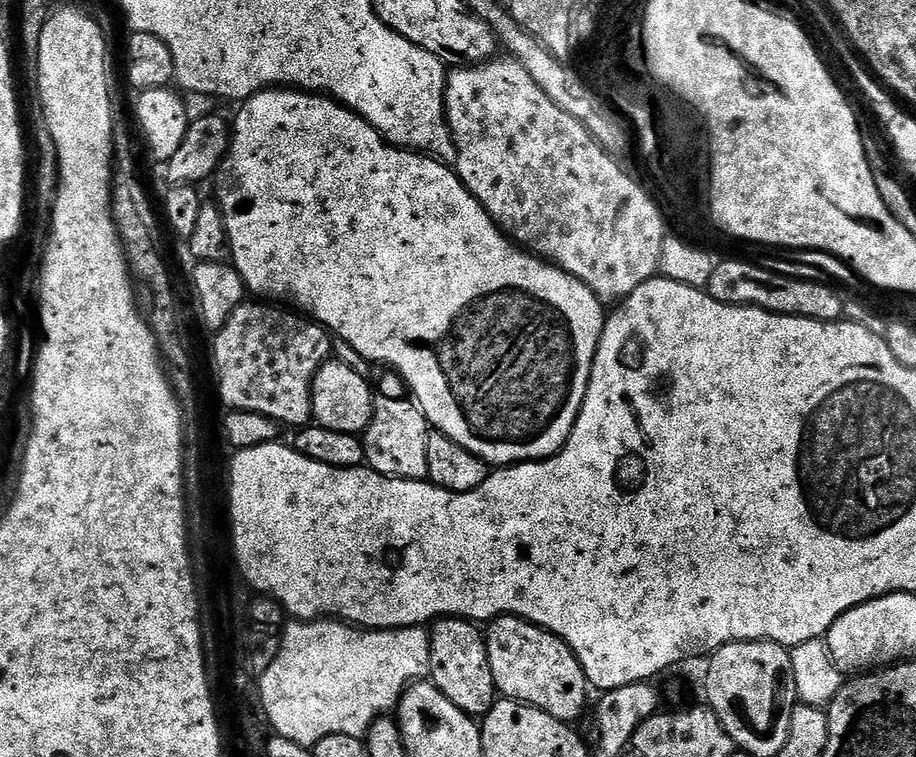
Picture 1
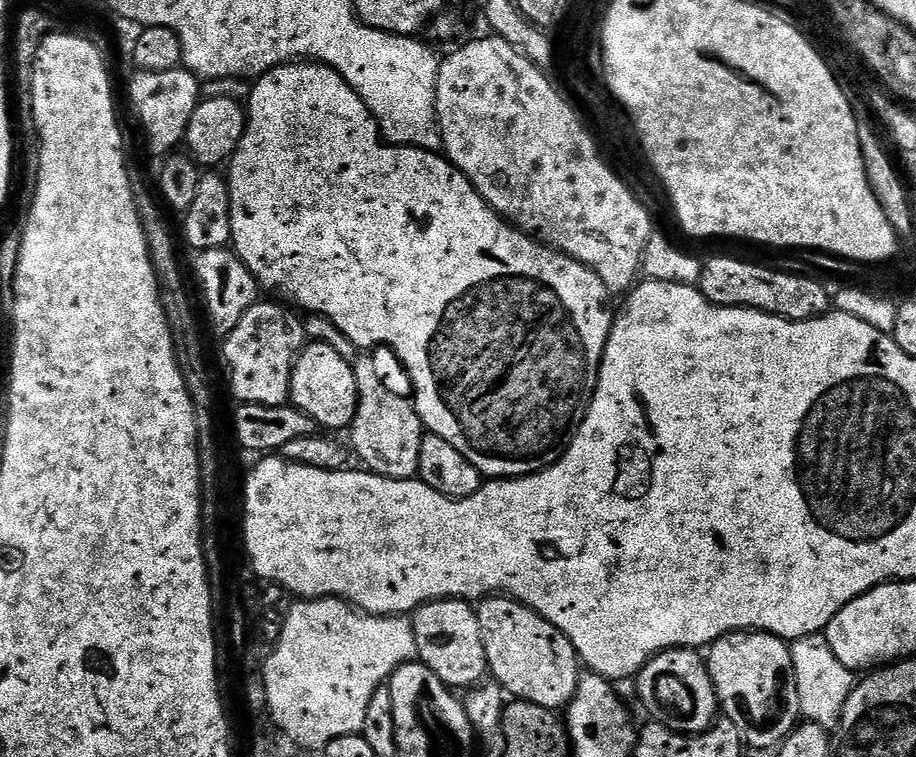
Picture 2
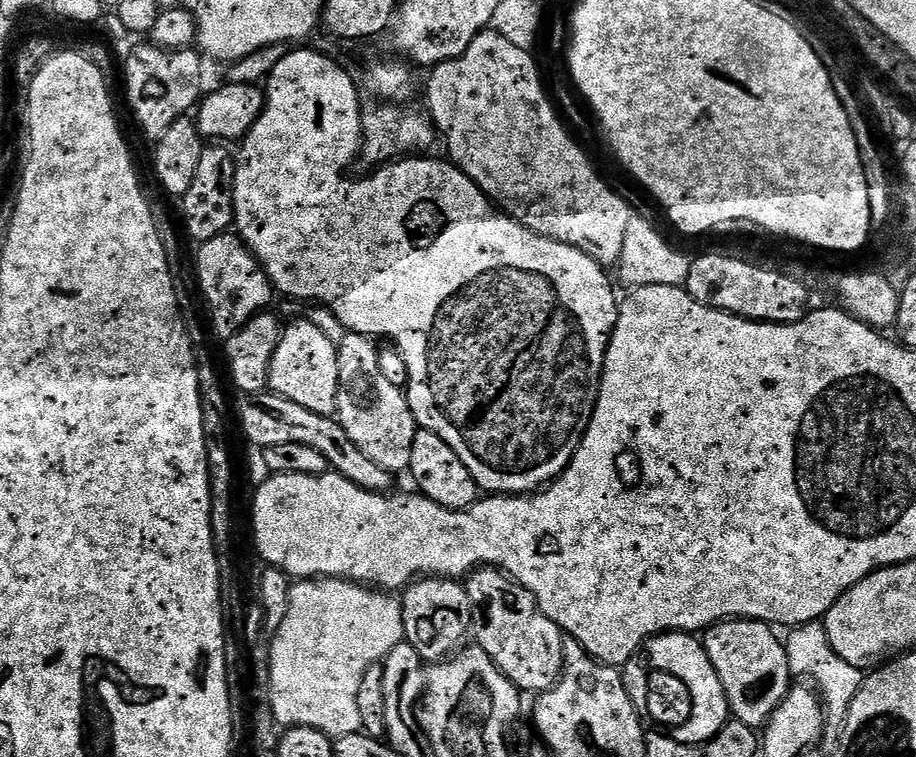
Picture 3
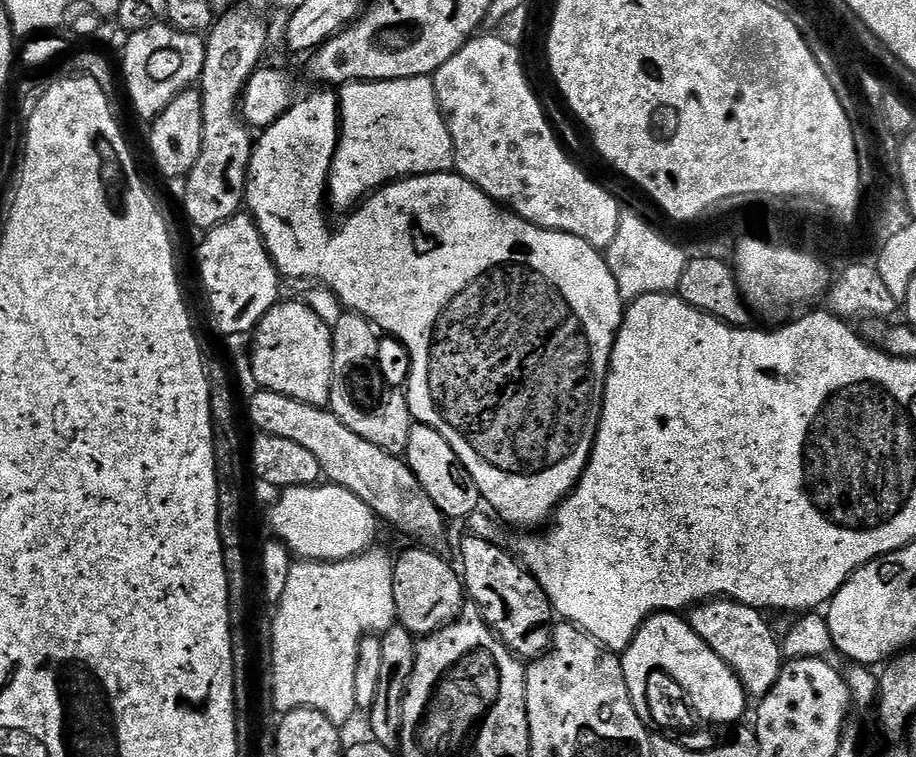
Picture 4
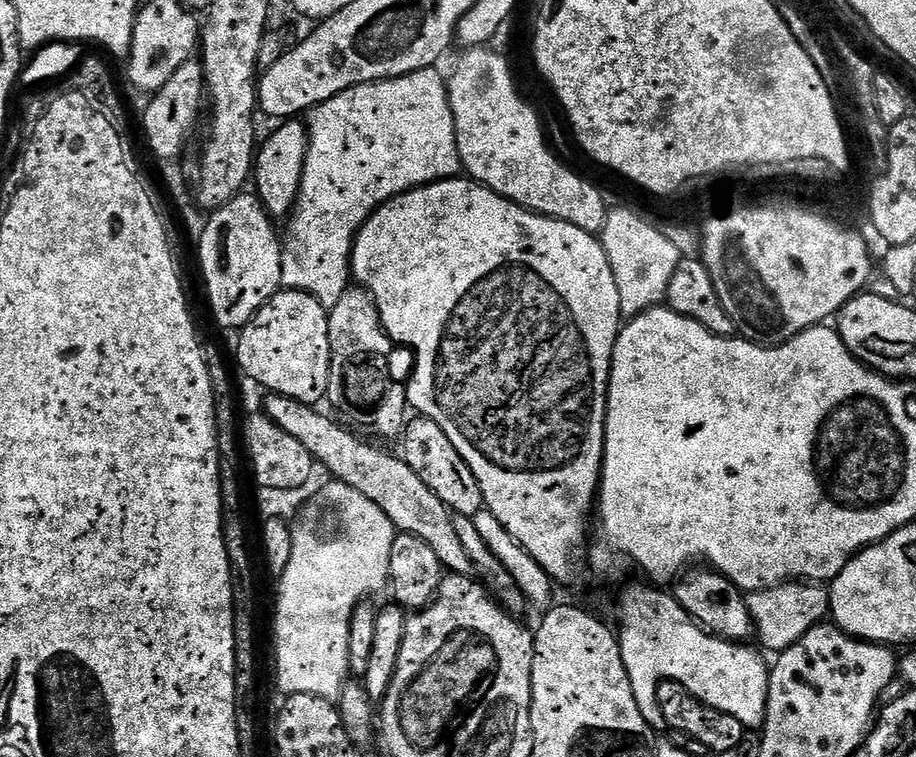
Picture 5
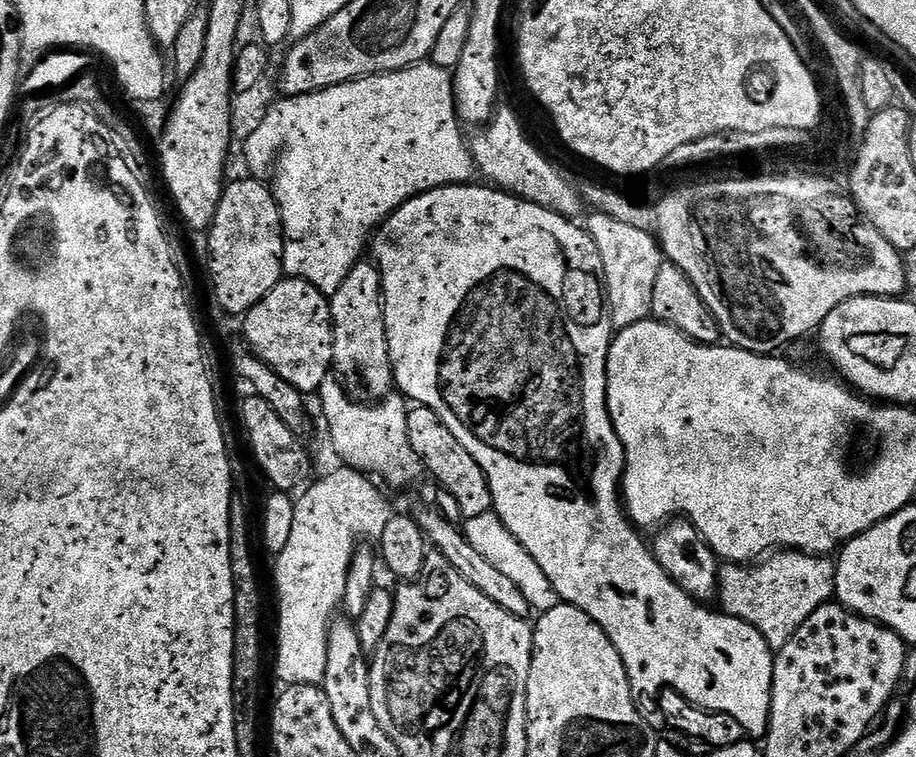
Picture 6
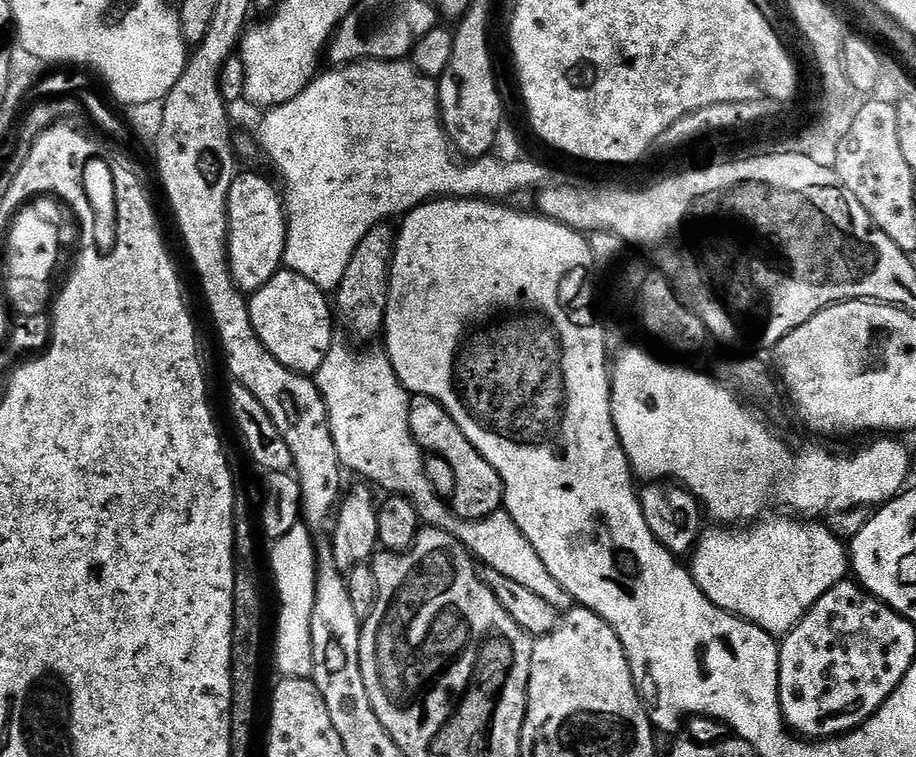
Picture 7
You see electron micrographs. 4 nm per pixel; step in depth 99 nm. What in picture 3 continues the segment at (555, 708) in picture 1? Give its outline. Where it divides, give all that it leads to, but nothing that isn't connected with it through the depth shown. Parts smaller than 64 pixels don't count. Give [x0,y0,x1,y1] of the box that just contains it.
[466,567,565,693]

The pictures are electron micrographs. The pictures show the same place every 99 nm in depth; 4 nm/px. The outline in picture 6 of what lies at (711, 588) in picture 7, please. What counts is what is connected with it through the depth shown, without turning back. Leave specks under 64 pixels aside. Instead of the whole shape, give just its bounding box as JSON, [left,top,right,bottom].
[718,550,836,650]

